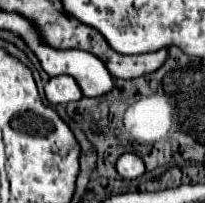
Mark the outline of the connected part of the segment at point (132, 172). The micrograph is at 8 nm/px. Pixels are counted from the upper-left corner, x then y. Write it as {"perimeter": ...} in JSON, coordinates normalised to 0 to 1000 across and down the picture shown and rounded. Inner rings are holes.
{"perimeter":[[[610,754],[571,793],[571,842],[610,882],[659,882],[707,852],[707,803],[688,793],[688,773],[668,773],[649,754]]]}

